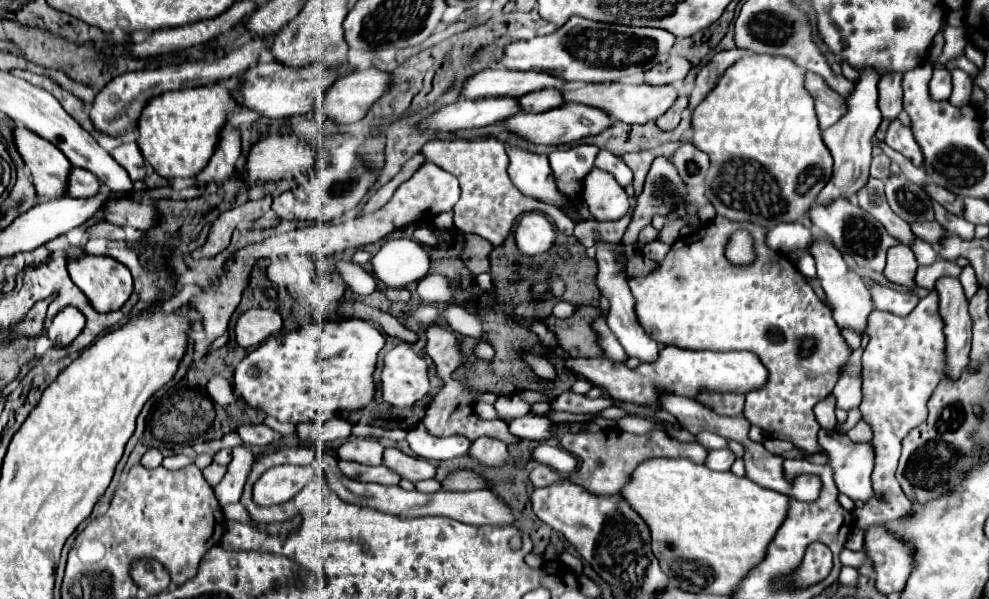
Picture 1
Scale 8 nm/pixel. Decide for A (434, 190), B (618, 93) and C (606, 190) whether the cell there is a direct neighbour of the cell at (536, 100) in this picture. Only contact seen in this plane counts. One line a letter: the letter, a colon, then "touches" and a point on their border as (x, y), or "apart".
A: apart
B: touches (563, 96)
C: apart

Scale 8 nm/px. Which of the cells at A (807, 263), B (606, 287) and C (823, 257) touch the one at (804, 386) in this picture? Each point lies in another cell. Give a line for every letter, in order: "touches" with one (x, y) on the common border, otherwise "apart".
A: touches (800, 272)
B: touches (636, 314)
C: touches (833, 318)

